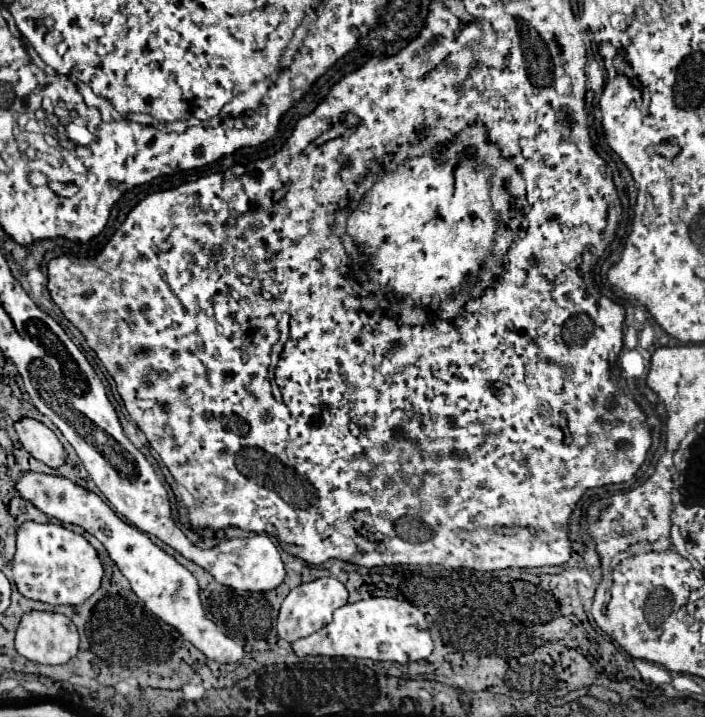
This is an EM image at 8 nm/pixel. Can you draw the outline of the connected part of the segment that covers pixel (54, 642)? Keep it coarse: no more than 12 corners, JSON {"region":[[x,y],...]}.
{"region":[[59,613],[23,615],[15,649],[35,663],[77,655],[79,633]]}

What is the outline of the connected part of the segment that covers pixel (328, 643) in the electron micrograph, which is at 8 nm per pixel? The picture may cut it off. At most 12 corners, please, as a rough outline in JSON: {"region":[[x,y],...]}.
{"region":[[399,599],[347,603],[295,655],[413,663],[433,651]]}

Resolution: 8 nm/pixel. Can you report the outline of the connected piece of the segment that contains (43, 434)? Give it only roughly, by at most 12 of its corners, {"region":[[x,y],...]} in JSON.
{"region":[[33,417],[15,421],[25,451],[51,469],[65,463],[59,437]]}

